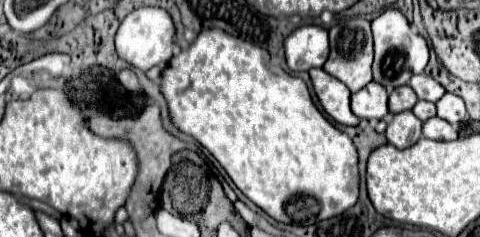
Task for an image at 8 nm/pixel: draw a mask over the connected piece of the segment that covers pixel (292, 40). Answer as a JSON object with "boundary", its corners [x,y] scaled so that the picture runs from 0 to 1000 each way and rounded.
{"boundary":[[[654,101],[625,110],[592,169],[592,211],[608,304],[671,287],[688,219],[683,127]]]}

